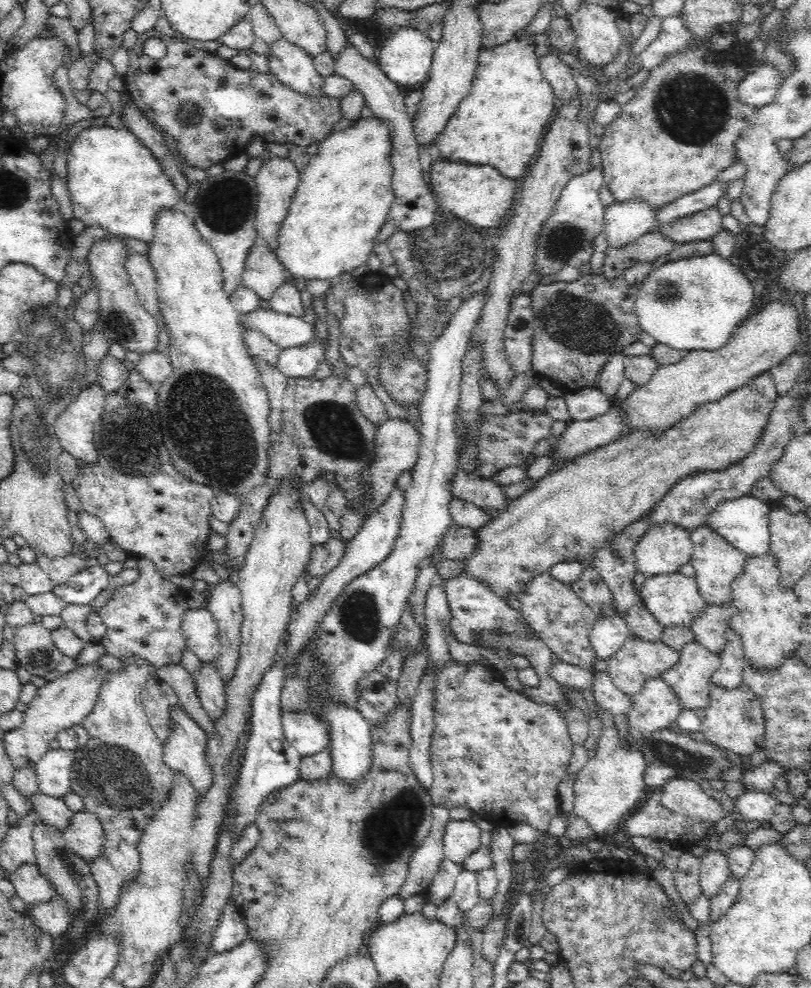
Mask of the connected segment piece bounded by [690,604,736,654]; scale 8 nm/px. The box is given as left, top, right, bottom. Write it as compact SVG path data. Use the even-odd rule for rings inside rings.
M707 607L691 624L695 640L705 645L710 652L720 654L724 650L725 632L729 627L730 616L736 612L735 607Z

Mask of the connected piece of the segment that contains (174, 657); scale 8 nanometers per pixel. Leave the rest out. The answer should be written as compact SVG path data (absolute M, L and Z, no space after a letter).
M140 558L136 566L140 571L138 580L116 588L112 598L97 613L106 627L100 642L107 654L122 661L140 657L156 668L165 664L180 664L182 651L187 648L181 624L183 615L190 610L185 592L162 578L154 562Z

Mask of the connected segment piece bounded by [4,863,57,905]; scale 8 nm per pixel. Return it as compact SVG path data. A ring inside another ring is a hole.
M35 863L23 864L17 868L16 874L4 878L13 883L16 895L27 905L48 903L57 896L52 880L49 880Z

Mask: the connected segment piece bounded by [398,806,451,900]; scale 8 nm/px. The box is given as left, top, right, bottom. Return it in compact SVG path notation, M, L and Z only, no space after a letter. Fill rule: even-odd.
M436 806L432 811L432 828L428 836L413 852L406 880L399 890L398 895L404 898L418 894L424 898L425 892L437 875L438 867L445 858L443 849L443 836L446 825L451 818L449 810L443 806Z

